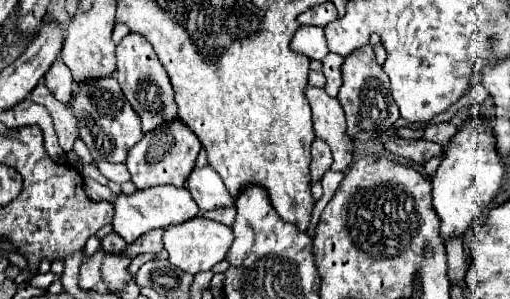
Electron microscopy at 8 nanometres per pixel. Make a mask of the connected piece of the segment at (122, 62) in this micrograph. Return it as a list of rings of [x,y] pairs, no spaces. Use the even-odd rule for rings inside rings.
[[[129,32],[117,44],[115,56],[117,56],[117,82],[121,84],[121,90],[123,90],[125,98],[129,100],[129,104],[133,106],[133,110],[139,114],[139,118],[143,122],[143,132],[149,132],[149,130],[157,128],[159,124],[177,118],[177,104],[173,98],[171,82],[169,82],[169,76],[167,76],[163,64],[157,58],[153,46],[141,34]]]

